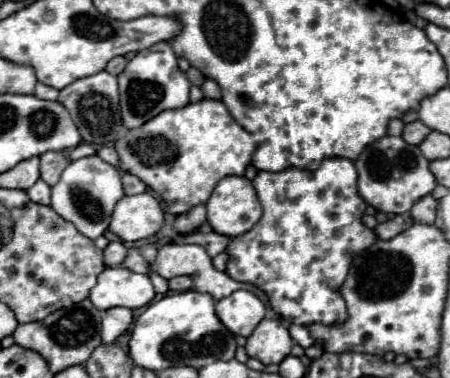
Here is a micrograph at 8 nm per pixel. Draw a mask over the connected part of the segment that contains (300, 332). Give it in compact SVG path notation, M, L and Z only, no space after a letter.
M288 325L288 331L290 331L290 335L292 335L292 339L296 341L296 343L300 343L304 349L306 347L322 347L322 343L318 343L316 339L312 339L312 335L310 335L310 331L306 329L306 327L298 327L298 325Z

